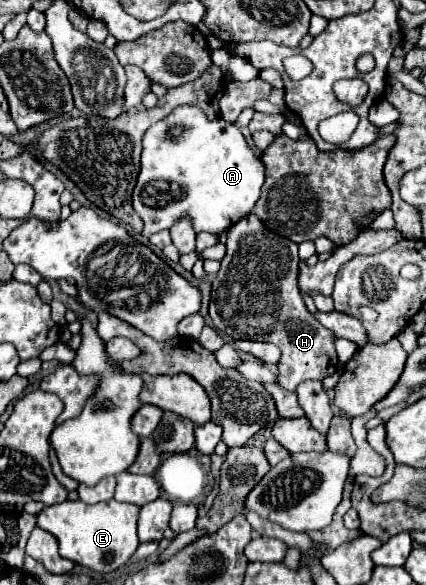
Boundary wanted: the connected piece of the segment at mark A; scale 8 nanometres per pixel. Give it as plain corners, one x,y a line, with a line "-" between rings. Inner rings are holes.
181,106
173,110
167,120
159,120
153,124
143,136
143,154
141,154
141,172
137,176
137,184
133,190
133,208
139,218
145,222
143,236
151,236
153,232
171,228
177,218
183,214
191,214
195,232
211,232
221,234
241,218
249,214
259,198
259,190
265,182
265,172
261,160
251,152
243,134
235,124
225,122
223,118
209,120
199,108
-
179,126
181,134
171,136
171,128

